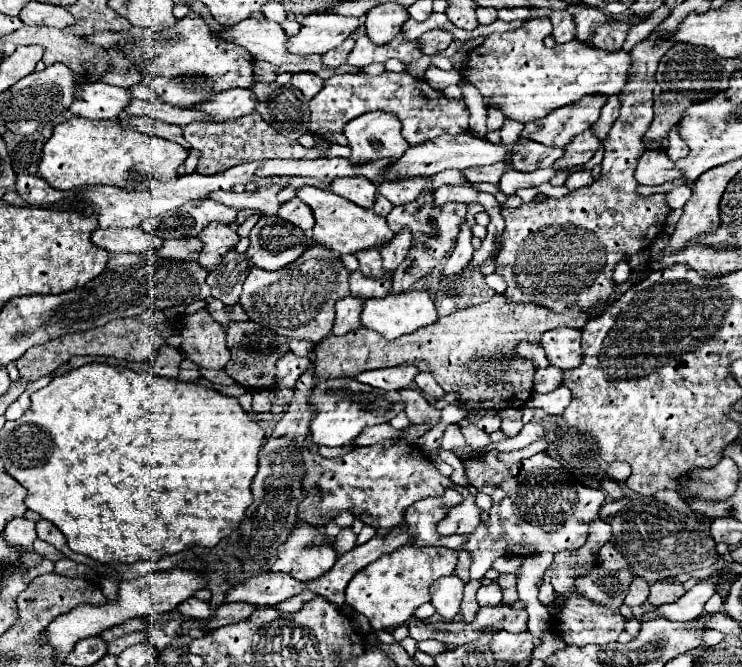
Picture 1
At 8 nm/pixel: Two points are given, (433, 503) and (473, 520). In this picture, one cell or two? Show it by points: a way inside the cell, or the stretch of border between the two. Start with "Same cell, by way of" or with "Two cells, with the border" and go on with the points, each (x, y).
Two cells, with the border (457, 488), (459, 493), (463, 495), (464, 501), (460, 505), (451, 508), (446, 517), (438, 522), (438, 534), (440, 536), (472, 534), (481, 523)

